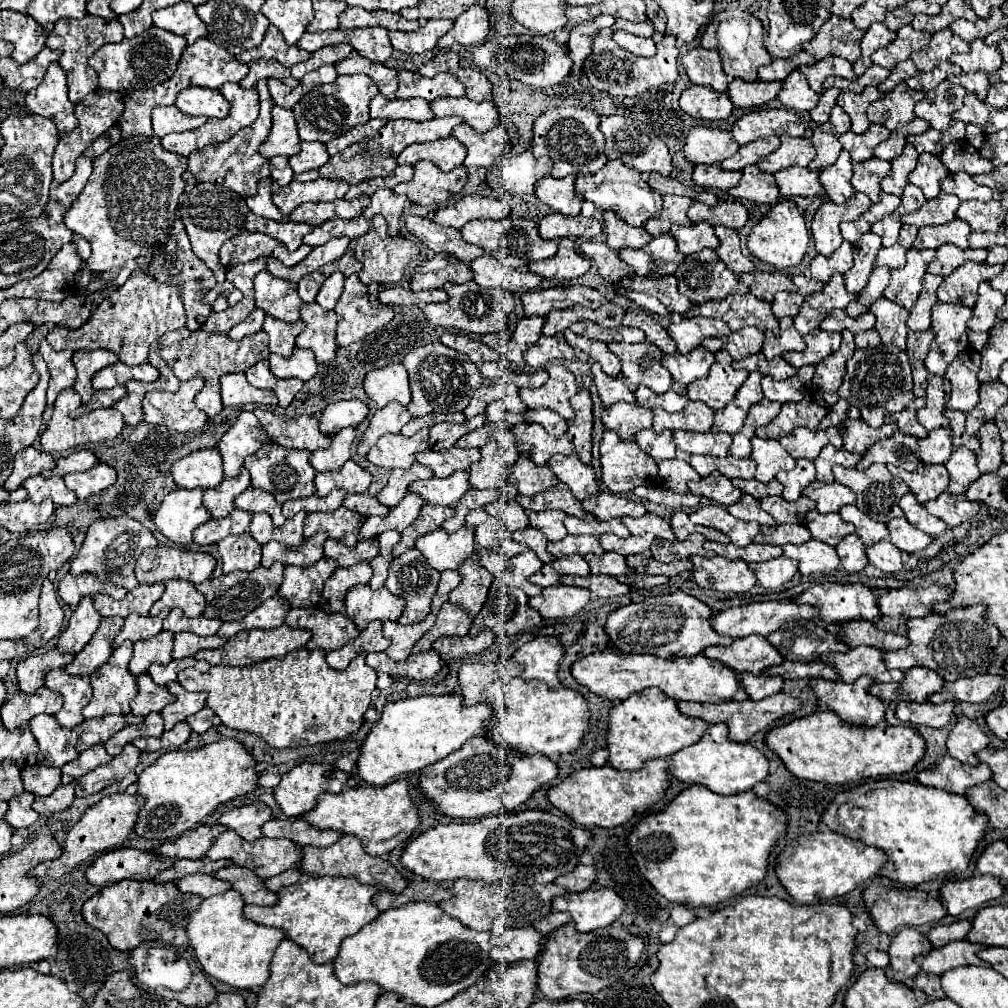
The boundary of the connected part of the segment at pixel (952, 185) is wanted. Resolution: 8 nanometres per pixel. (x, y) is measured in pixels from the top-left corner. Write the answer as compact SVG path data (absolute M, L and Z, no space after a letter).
M948 173L948 177L940 183L940 187L944 193L956 195L960 201L966 201L966 199L990 201L992 199L992 189L974 183L968 173Z

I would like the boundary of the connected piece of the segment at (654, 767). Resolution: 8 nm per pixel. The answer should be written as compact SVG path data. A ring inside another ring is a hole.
M652 759L646 761L640 771L618 771L612 765L574 771L560 785L548 789L548 799L554 807L570 815L578 825L616 827L628 823L634 815L644 813L656 801L660 801L666 795L668 785L670 785L668 761Z

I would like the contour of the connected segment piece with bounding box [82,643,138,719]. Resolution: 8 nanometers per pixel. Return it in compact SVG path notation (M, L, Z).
M122 643L110 659L98 669L94 675L90 675L90 685L92 685L92 701L82 709L84 719L94 719L94 717L104 717L108 713L130 713L130 701L138 695L138 685L136 679L128 671L128 663L132 659L132 643Z

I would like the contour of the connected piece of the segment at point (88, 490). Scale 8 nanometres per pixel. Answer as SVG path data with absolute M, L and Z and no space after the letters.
M96 463L92 469L82 473L64 475L64 483L70 491L76 493L78 499L86 499L90 495L98 495L106 487L116 481L116 471L104 463Z

